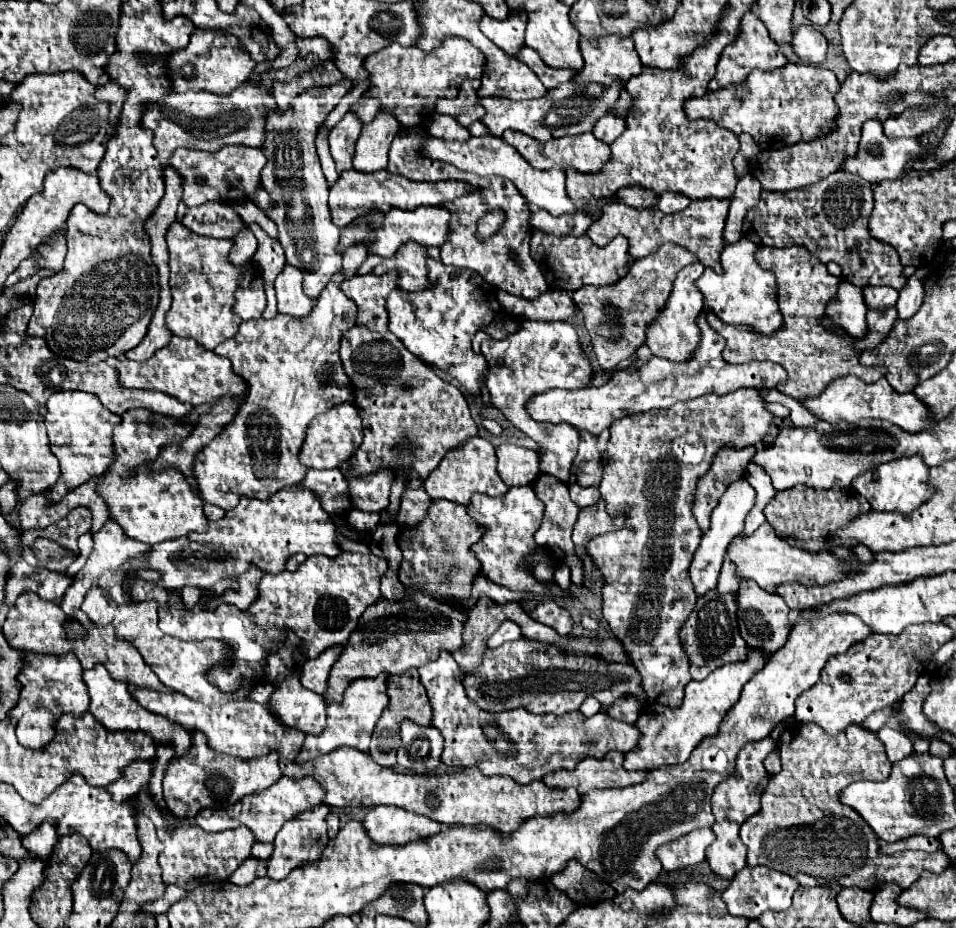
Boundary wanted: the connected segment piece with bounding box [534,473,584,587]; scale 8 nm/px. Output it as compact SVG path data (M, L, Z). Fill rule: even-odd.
M540 473L538 475L538 491L534 491L538 495L538 499L544 503L544 519L542 519L542 525L540 529L536 531L534 539L540 547L550 547L550 545L556 545L564 551L564 563L570 567L570 579L574 585L582 587L584 585L584 561L582 557L576 553L576 547L570 539L572 535L572 529L574 529L574 523L578 519L578 511L580 507L570 499L570 491L568 491L568 485L560 479L556 479L554 475L548 475L548 473Z

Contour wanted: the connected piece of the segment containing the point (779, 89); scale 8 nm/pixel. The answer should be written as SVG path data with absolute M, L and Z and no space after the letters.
M788 63L780 71L752 71L740 87L708 91L684 105L688 119L712 119L734 135L748 133L762 149L780 149L800 141L830 135L836 125L838 107L834 101L840 81L830 69Z

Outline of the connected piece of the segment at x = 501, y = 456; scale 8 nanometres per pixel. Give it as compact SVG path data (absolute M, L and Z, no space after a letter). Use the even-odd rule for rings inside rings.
M504 443L496 447L496 457L498 457L498 473L508 487L530 485L532 479L536 479L538 475L540 457L532 449Z

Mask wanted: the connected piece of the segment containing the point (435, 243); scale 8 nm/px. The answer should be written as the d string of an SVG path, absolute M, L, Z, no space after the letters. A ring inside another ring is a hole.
M418 207L414 211L390 211L386 213L384 219L384 227L380 231L372 231L366 225L362 227L344 227L342 229L342 237L340 237L340 247L338 251L342 253L344 247L350 247L352 243L364 243L368 247L368 251L372 251L374 255L380 257L394 257L394 253L406 243L406 241L416 241L424 247L442 247L448 237L452 235L452 227L450 227L450 211L444 207Z

